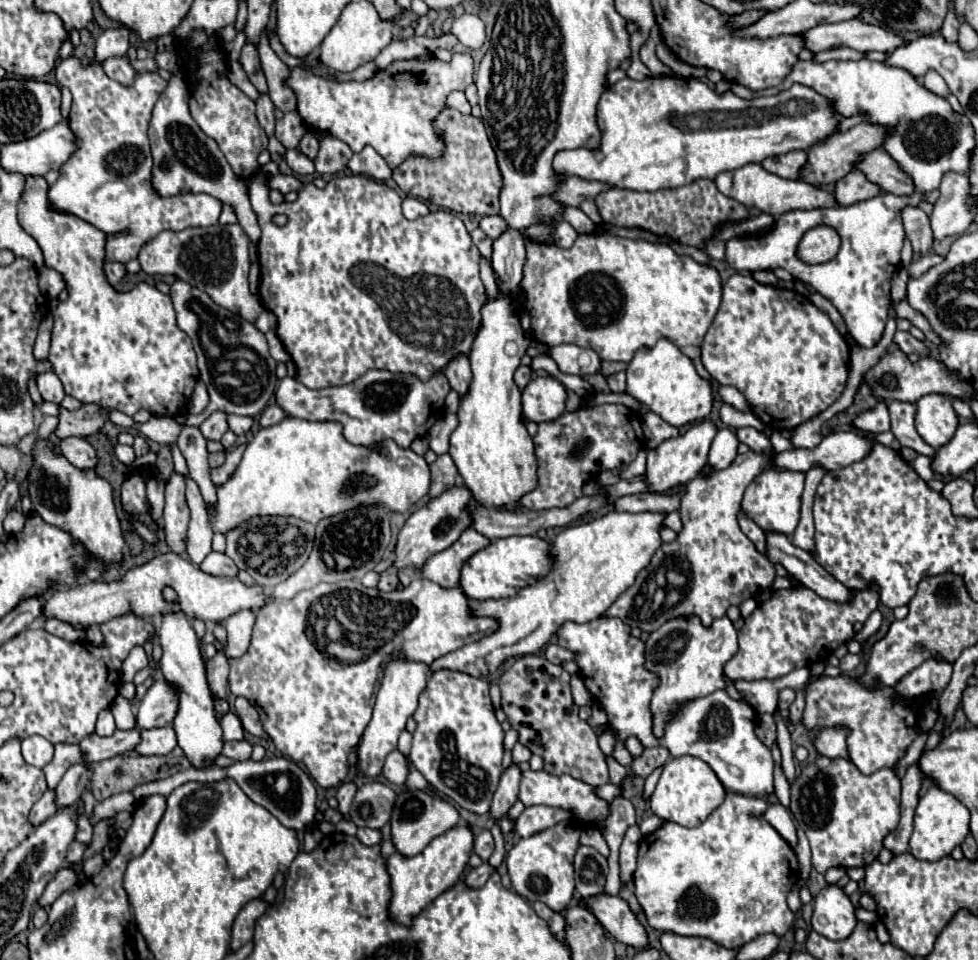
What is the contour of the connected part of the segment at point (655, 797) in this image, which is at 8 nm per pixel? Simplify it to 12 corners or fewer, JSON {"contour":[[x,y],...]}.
{"contour":[[705,761],[663,767],[649,805],[663,821],[697,827],[725,787]]}

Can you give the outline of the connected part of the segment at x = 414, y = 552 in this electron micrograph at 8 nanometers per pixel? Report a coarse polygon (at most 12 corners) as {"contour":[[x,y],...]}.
{"contour":[[451,487],[403,525],[395,561],[377,589],[395,591],[397,573],[421,571],[469,527],[469,489]]}

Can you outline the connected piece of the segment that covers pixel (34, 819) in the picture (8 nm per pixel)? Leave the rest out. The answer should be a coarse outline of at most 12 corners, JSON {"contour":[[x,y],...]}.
{"contour":[[45,791],[33,805],[29,821],[39,827],[57,813],[55,791]]}

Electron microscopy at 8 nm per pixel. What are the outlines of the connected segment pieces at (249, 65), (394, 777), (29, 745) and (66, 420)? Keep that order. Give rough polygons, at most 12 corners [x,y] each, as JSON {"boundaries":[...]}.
{"boundaries":[[[245,43],[239,61],[260,93],[268,93],[257,48]],[[399,749],[383,765],[383,777],[403,785],[409,775],[409,759]],[[41,735],[23,739],[23,759],[45,767],[53,745]],[[59,409],[55,437],[87,437],[107,421],[107,409]]]}

